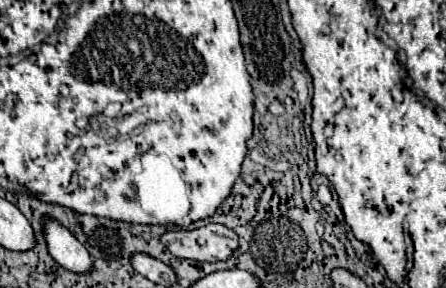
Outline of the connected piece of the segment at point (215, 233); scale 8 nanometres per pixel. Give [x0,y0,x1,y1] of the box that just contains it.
[161,225,239,263]

